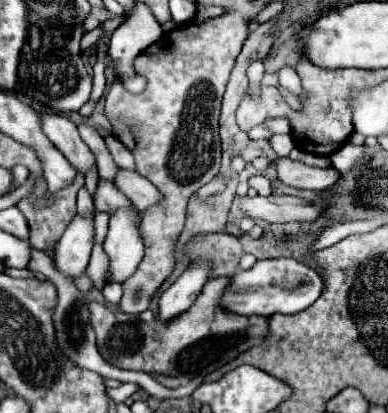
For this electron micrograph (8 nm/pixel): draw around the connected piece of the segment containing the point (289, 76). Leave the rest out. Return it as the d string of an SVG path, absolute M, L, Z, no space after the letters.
M283 67L283 69L279 71L279 83L281 83L285 89L289 89L291 93L295 93L297 97L301 97L303 87L301 87L299 75L295 73L295 69L293 69L293 67Z

